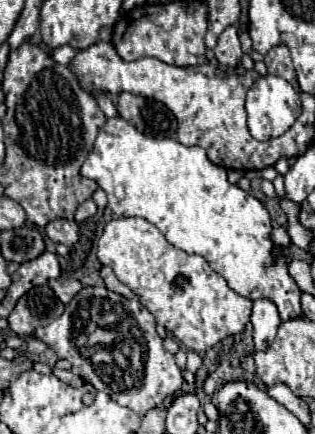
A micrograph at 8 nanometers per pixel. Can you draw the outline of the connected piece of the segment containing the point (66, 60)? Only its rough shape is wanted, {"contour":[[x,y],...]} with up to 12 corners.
{"contour":[[69,45],[57,47],[53,51],[55,61],[69,65],[75,53]]}

